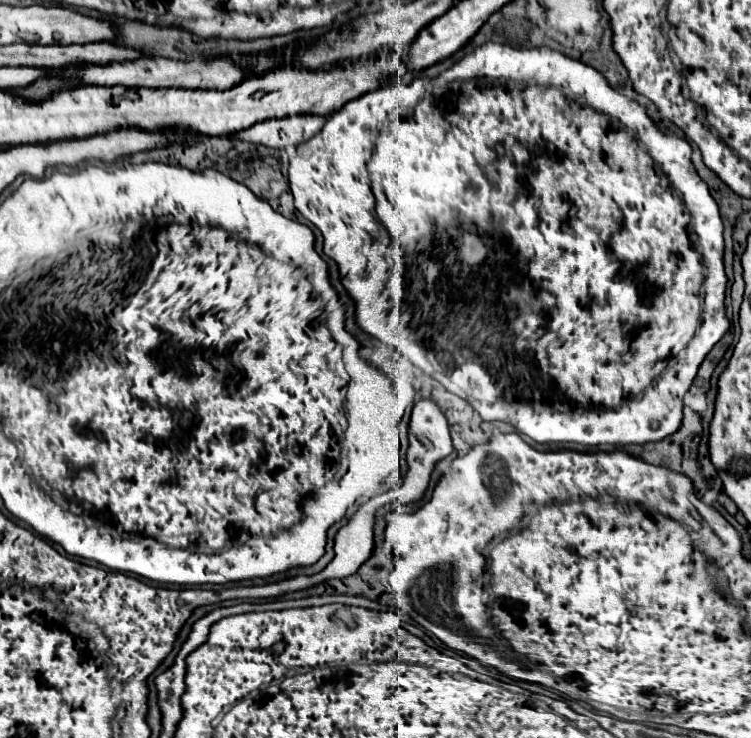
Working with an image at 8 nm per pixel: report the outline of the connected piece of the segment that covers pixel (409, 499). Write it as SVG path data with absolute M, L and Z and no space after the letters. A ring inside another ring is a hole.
M421 399L411 413L411 421L409 421L409 451L407 451L407 461L409 461L409 473L403 479L399 491L397 491L397 499L403 497L403 505L407 503L415 503L421 501L425 491L427 491L427 483L431 477L433 467L447 457L453 451L451 445L451 435L449 435L449 425L447 419L443 415L443 411L439 409L439 405L431 399ZM415 435L415 439L413 439Z

